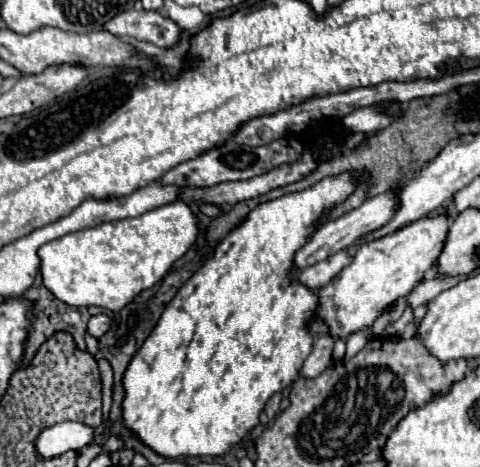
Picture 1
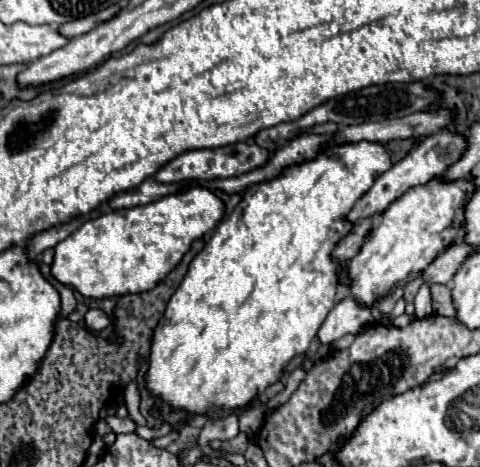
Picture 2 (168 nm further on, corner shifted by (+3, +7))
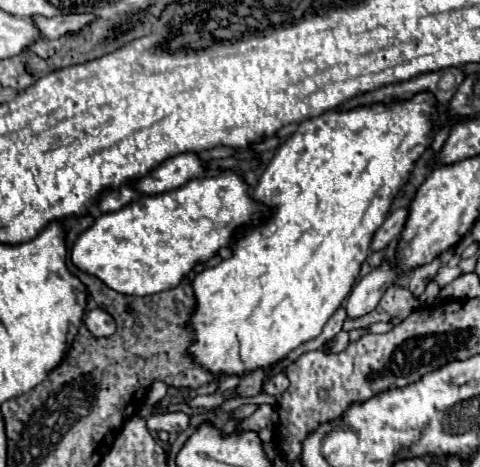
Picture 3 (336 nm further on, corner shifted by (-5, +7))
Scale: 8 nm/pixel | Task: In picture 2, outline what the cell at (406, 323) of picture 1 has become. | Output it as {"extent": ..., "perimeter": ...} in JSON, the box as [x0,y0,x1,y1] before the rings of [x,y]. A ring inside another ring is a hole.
{"extent":[404,275,424,303],"perimeter":[[[418,275],[418,277],[414,277],[414,279],[404,287],[404,299],[406,299],[408,303],[414,299],[414,295],[418,293],[418,289],[420,289],[422,283],[424,283],[424,279],[422,279],[422,275]]]}

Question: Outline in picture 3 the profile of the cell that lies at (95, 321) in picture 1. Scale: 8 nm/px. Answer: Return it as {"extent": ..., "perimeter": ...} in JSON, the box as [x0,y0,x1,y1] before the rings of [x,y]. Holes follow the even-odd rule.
{"extent":[84,307,116,337],"perimeter":[[[92,307],[88,311],[84,323],[94,337],[106,337],[106,335],[112,335],[116,331],[116,321],[112,321],[112,317],[100,307]]]}

